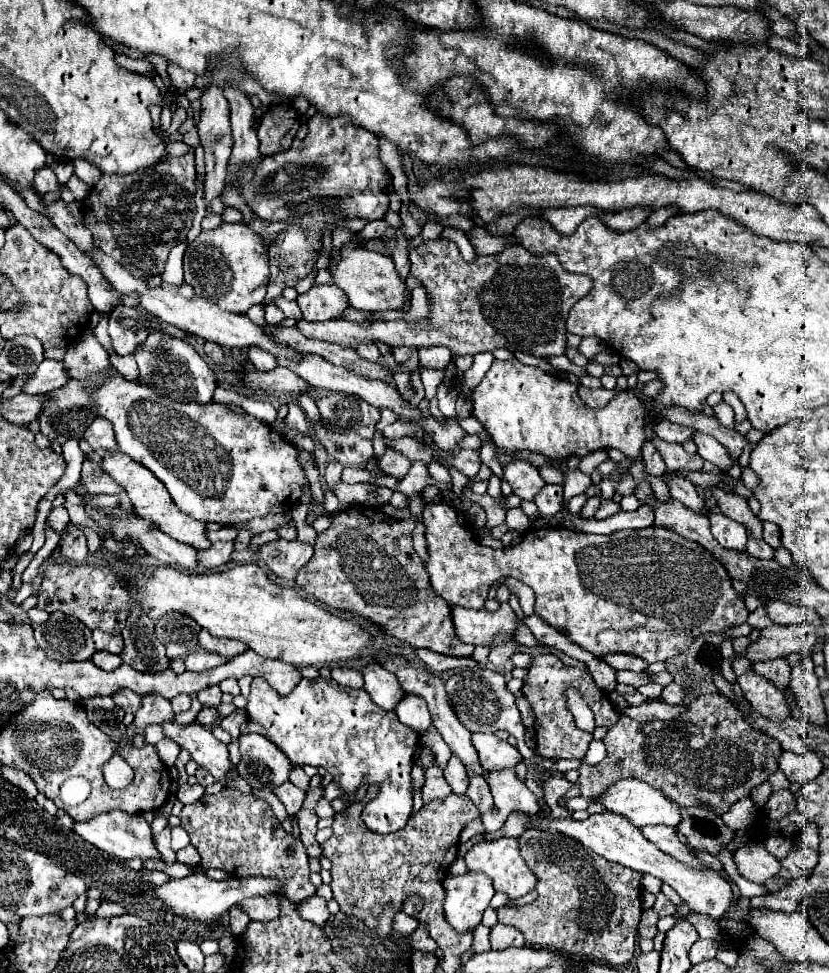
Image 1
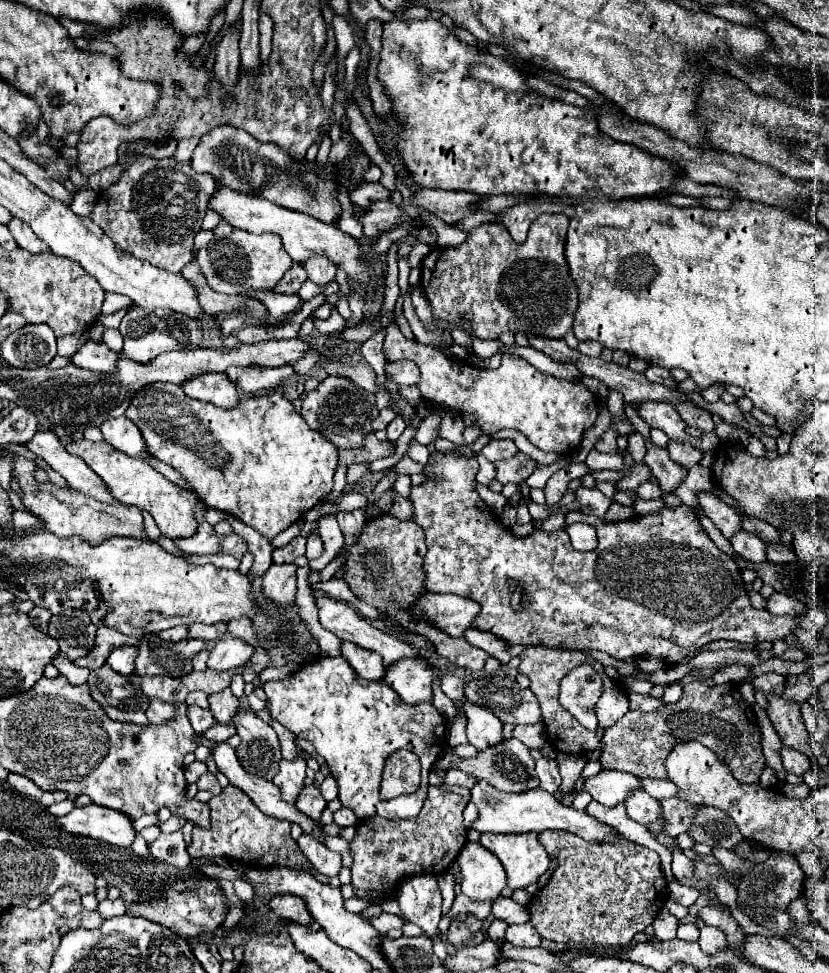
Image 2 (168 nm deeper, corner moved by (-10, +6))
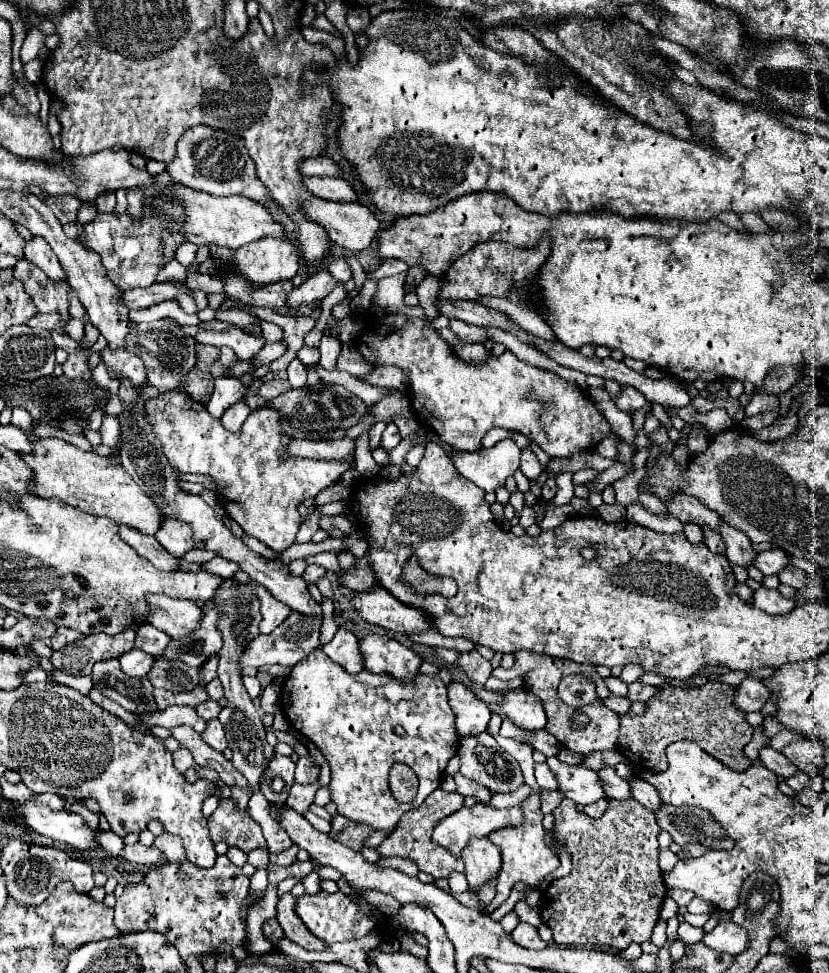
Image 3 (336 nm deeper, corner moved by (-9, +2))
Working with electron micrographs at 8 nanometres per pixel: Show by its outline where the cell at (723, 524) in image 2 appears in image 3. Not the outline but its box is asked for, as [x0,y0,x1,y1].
[722,523,756,567]

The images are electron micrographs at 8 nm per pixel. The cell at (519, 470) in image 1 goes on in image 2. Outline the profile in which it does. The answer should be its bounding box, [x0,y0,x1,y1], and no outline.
[495,451,535,485]

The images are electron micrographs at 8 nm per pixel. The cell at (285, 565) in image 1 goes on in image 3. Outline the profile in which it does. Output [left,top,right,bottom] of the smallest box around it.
[234,571,290,635]

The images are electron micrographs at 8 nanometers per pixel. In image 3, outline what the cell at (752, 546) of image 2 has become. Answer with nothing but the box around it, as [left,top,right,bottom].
[754,549,790,575]

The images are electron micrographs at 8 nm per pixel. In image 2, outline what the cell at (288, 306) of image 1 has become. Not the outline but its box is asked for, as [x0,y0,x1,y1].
[255,291,301,319]

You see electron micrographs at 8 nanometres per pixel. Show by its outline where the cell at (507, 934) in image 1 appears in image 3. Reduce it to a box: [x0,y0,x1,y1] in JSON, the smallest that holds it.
[512,923,548,949]

